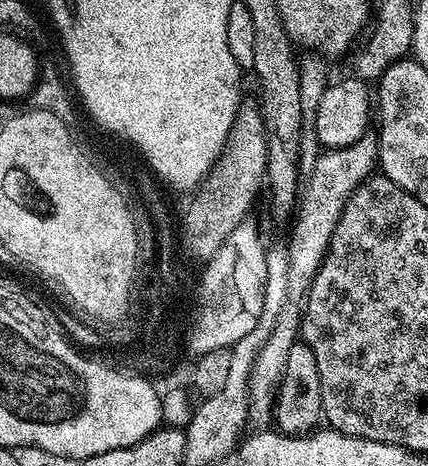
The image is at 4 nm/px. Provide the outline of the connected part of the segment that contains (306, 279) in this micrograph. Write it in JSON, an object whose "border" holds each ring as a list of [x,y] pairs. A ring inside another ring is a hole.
{"border":[[[368,135],[357,139],[357,143],[349,143],[347,147],[323,151],[311,169],[311,182],[308,185],[306,182],[297,201],[297,212],[293,217],[295,226],[291,229],[291,246],[285,250],[287,300],[273,323],[271,334],[265,339],[251,365],[247,416],[252,426],[267,427],[272,424],[275,394],[278,393],[279,384],[285,375],[285,359],[289,356],[289,347],[293,347],[293,343],[301,337],[301,310],[307,292],[327,258],[327,250],[331,248],[331,236],[335,233],[347,201],[355,193],[355,188],[376,172],[379,148],[380,142],[374,136]]]}

